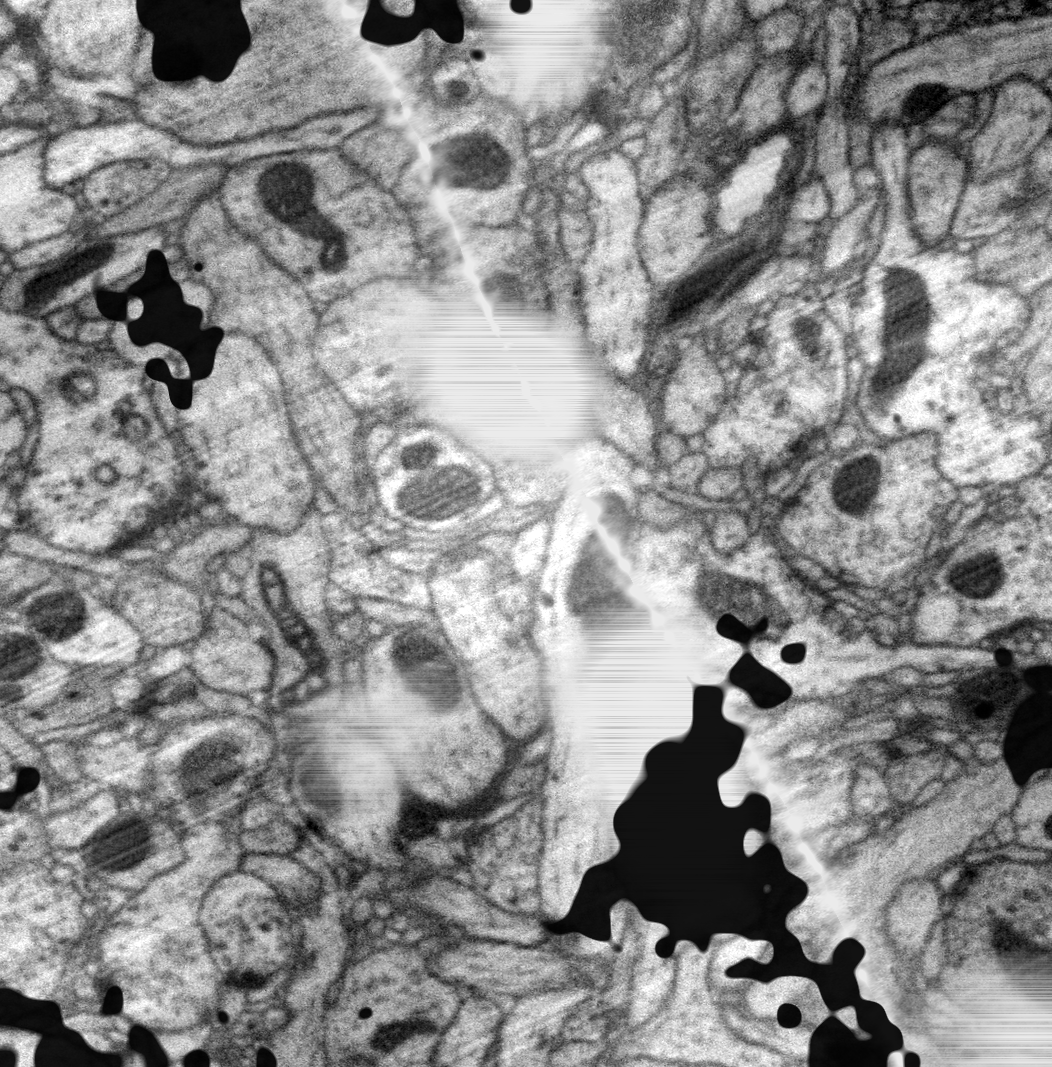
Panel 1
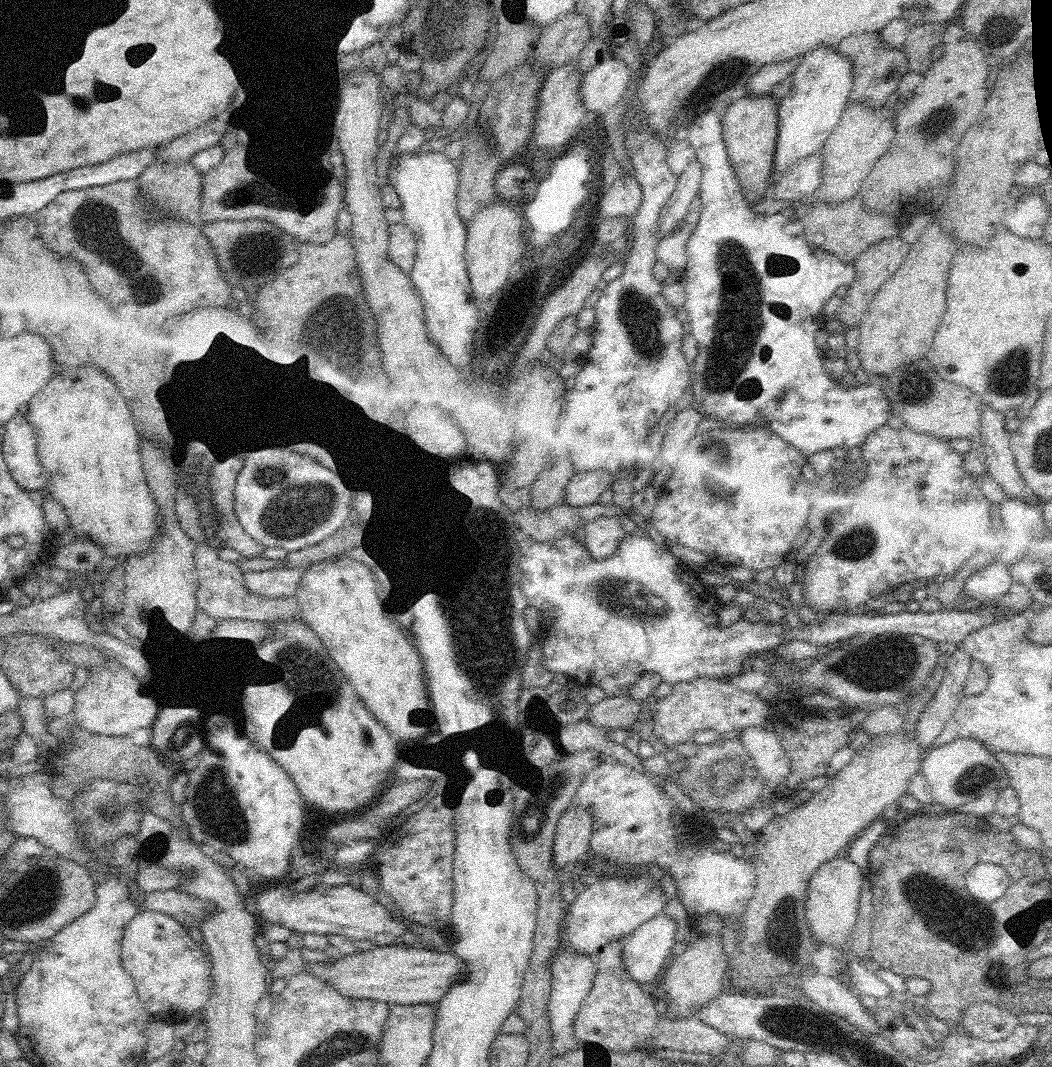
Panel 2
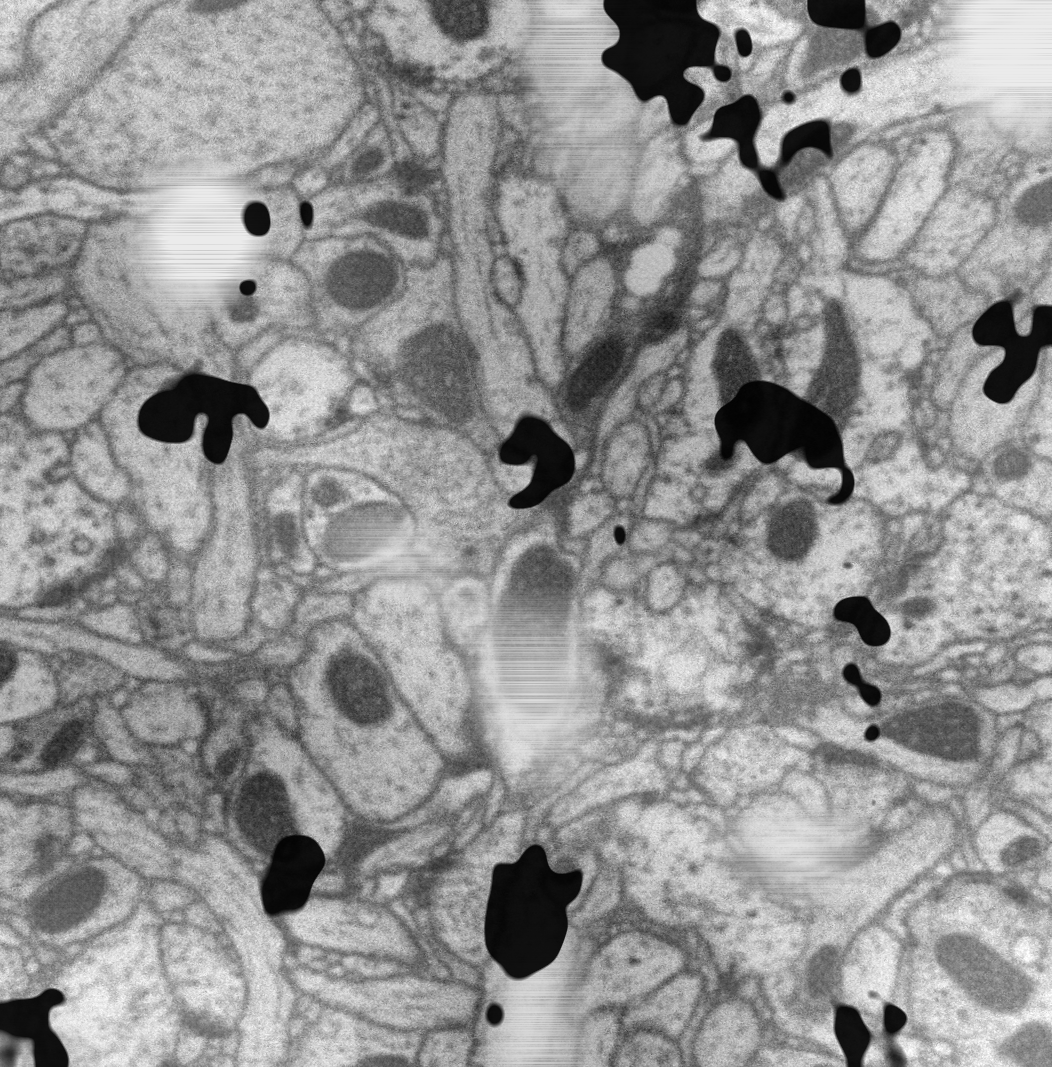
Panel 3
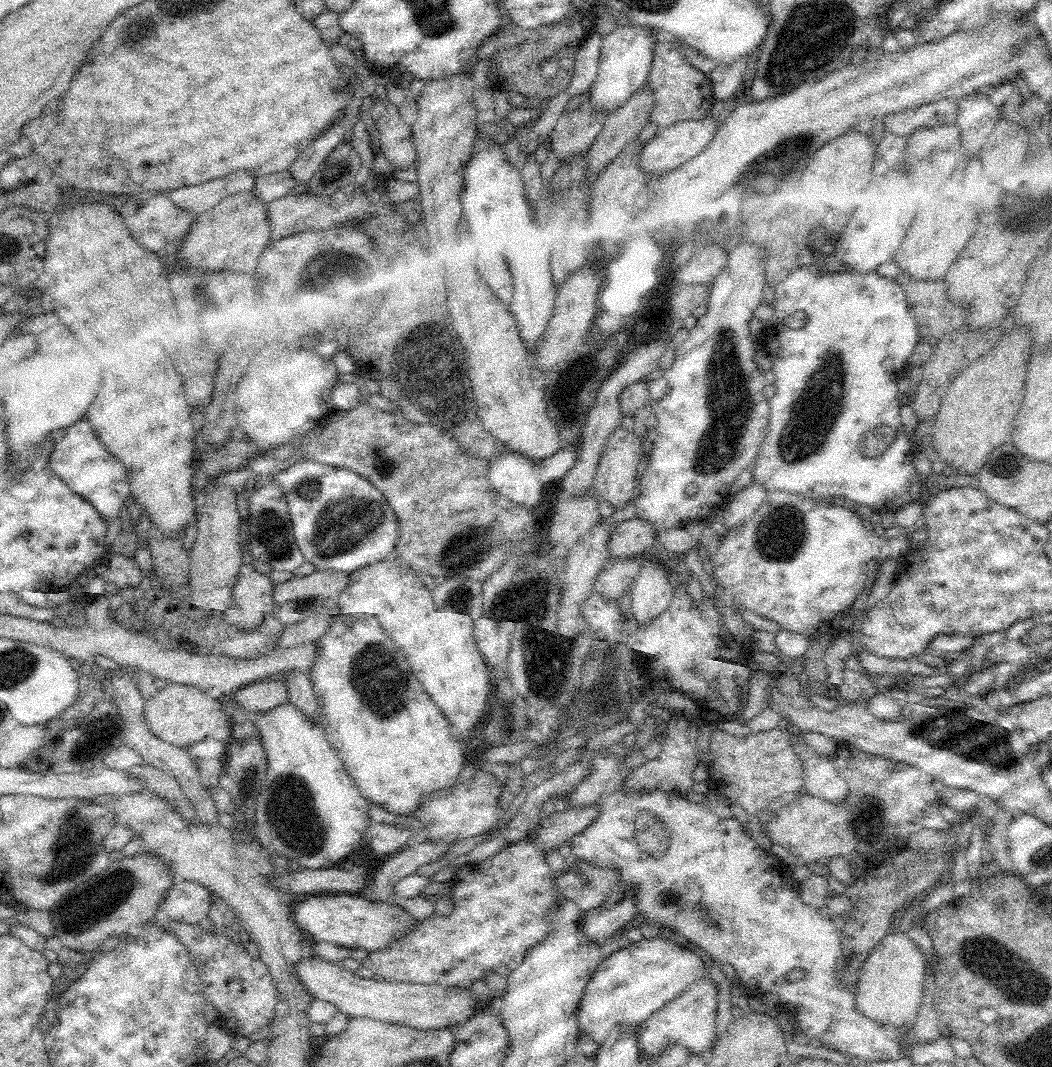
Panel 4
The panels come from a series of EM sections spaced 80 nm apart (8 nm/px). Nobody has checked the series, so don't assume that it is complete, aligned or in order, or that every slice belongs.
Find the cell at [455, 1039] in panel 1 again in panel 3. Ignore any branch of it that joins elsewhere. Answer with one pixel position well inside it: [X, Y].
[443, 1063]

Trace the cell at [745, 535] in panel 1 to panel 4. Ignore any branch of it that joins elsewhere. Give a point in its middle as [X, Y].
[653, 590]

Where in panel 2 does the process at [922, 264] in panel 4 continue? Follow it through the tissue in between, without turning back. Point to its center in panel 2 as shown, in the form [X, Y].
[864, 135]

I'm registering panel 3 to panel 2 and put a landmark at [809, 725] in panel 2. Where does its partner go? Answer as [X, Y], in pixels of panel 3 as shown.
[861, 781]

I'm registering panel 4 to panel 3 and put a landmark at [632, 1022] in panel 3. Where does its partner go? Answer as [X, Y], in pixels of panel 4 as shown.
[658, 1023]

